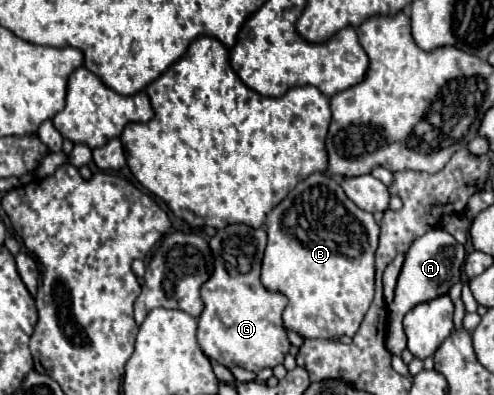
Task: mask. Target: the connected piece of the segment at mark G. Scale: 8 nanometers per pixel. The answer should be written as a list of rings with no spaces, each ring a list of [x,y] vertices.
[[[237,224],[217,230],[217,234],[209,240],[215,258],[215,270],[211,278],[201,286],[201,300],[205,310],[199,316],[197,342],[207,358],[225,368],[239,366],[251,372],[275,368],[283,364],[285,354],[291,348],[281,322],[287,298],[283,294],[265,290],[259,280],[265,244],[267,234],[263,228]]]

